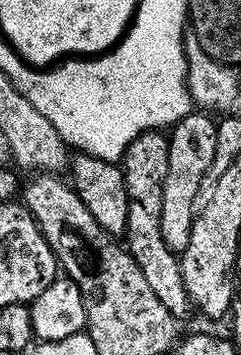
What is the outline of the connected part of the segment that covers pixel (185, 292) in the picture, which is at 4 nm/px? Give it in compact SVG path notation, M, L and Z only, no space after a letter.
M137 196L131 198L129 208L129 224L127 234L131 238L130 253L141 275L142 280L148 281L157 300L161 302L176 316L183 316L191 310L192 291L189 289L189 282L183 279L183 270L175 259L176 251L167 246L162 234L162 206L163 203L158 197L139 199Z

